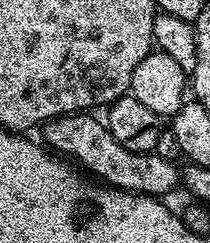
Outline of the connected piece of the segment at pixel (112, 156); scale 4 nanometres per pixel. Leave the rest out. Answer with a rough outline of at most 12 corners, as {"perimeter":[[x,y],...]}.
{"perimeter":[[82,111],[42,125],[42,143],[104,185],[156,198],[181,172],[125,150]]}

